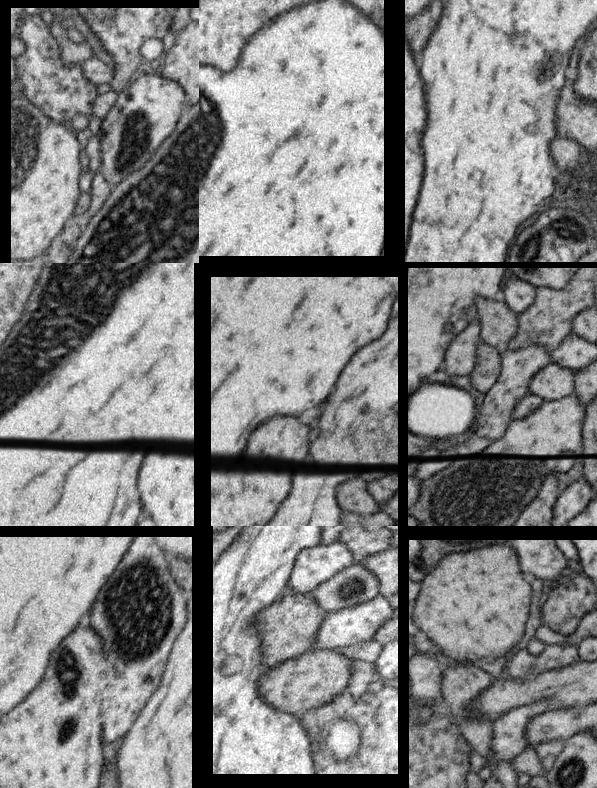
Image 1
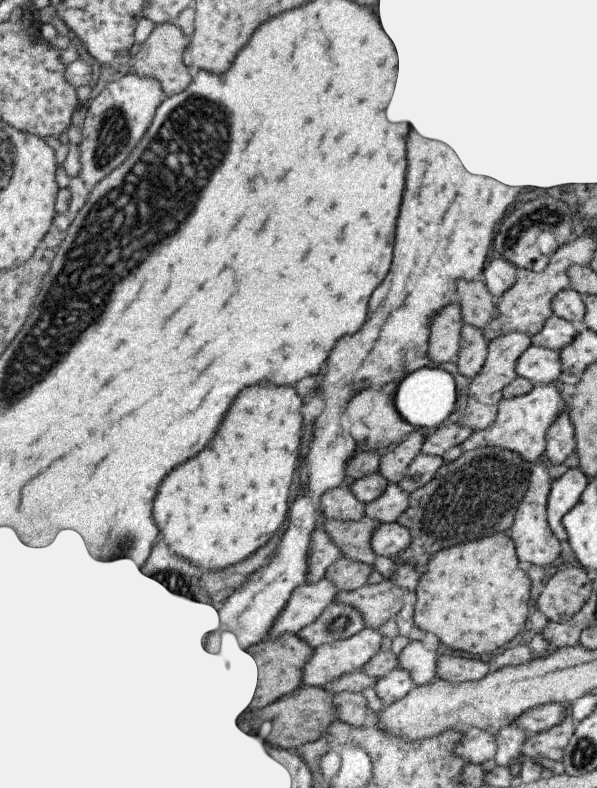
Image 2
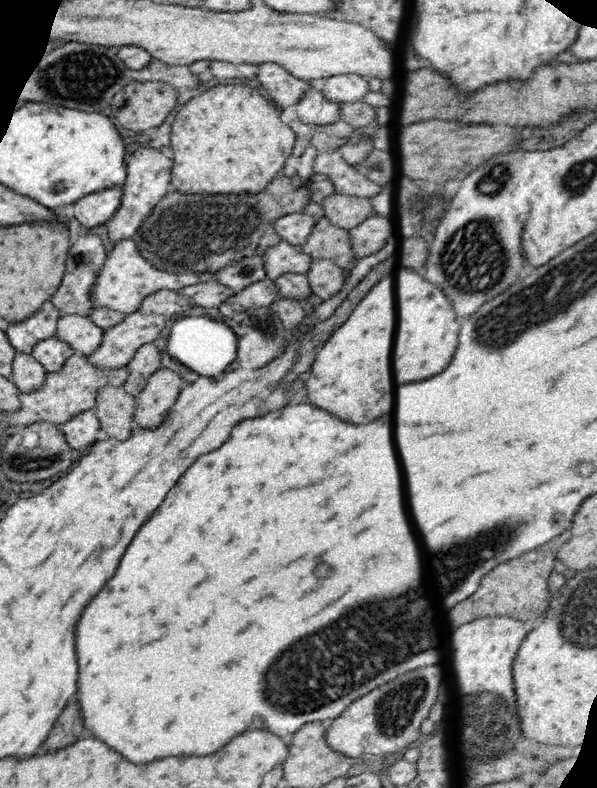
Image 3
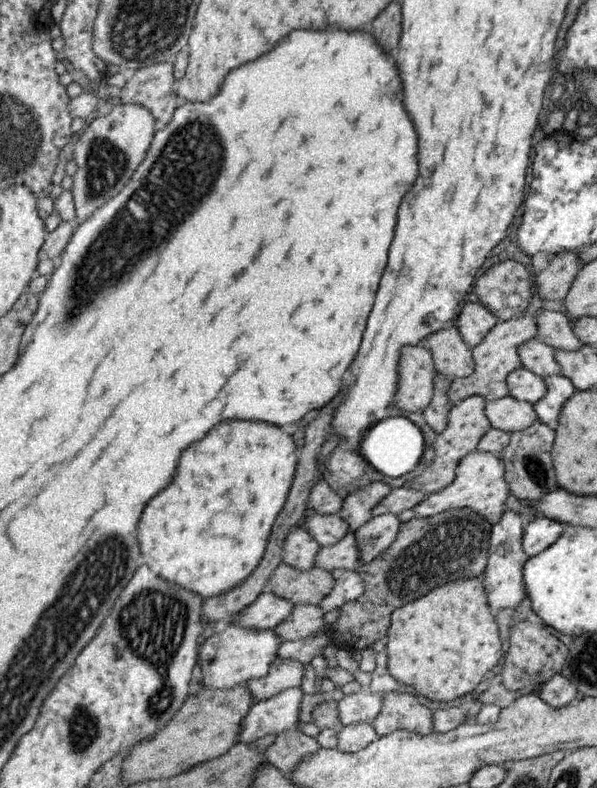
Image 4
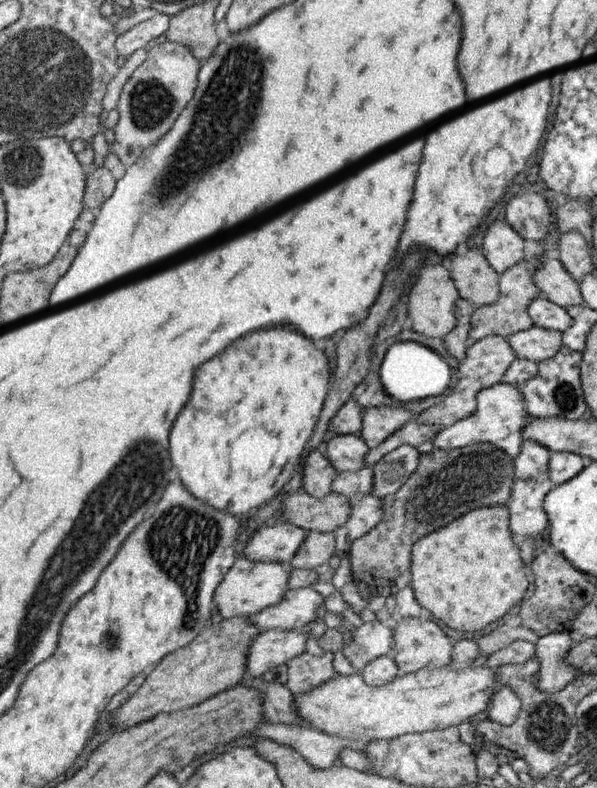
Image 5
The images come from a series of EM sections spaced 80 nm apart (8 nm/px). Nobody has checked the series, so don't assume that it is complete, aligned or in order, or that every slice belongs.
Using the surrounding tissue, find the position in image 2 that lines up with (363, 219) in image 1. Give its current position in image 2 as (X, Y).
(370, 219)

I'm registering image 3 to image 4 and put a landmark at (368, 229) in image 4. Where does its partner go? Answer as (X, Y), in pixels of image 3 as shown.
(150, 558)

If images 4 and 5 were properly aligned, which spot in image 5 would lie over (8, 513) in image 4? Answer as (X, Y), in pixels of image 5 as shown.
(32, 427)

